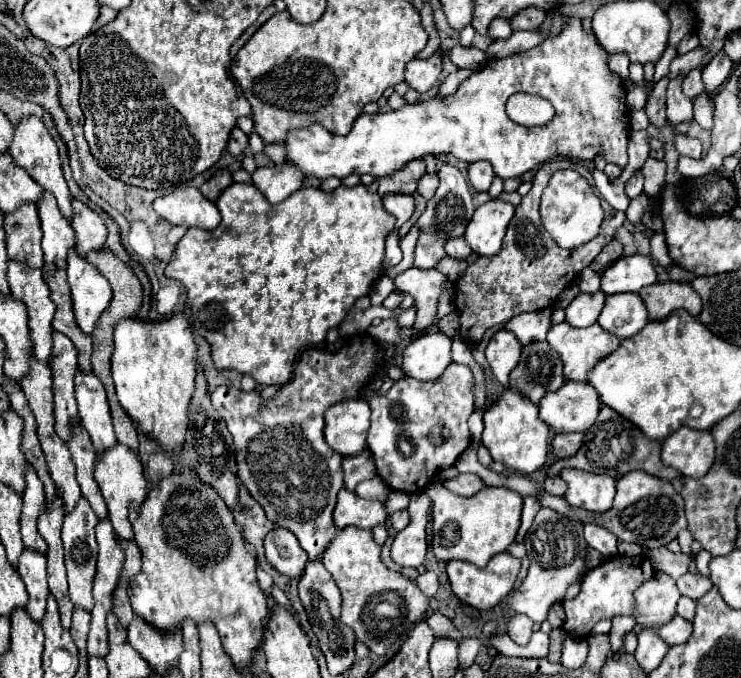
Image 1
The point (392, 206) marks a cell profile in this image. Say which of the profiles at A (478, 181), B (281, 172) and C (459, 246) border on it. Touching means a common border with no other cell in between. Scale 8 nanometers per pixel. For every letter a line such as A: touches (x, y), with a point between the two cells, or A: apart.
A: apart
B: apart
C: apart

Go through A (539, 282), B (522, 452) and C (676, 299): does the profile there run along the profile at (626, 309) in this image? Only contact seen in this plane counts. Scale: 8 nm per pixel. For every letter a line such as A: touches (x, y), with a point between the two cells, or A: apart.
A: apart
B: apart
C: touches (645, 306)

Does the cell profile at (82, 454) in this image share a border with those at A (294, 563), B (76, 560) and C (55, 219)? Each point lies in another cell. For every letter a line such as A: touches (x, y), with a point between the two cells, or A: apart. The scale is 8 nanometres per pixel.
A: apart
B: touches (91, 507)
C: apart

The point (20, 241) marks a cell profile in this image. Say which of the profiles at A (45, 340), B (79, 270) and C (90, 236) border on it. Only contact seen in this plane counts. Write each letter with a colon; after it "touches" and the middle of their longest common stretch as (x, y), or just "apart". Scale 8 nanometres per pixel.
A: touches (25, 264)
B: apart
C: apart

